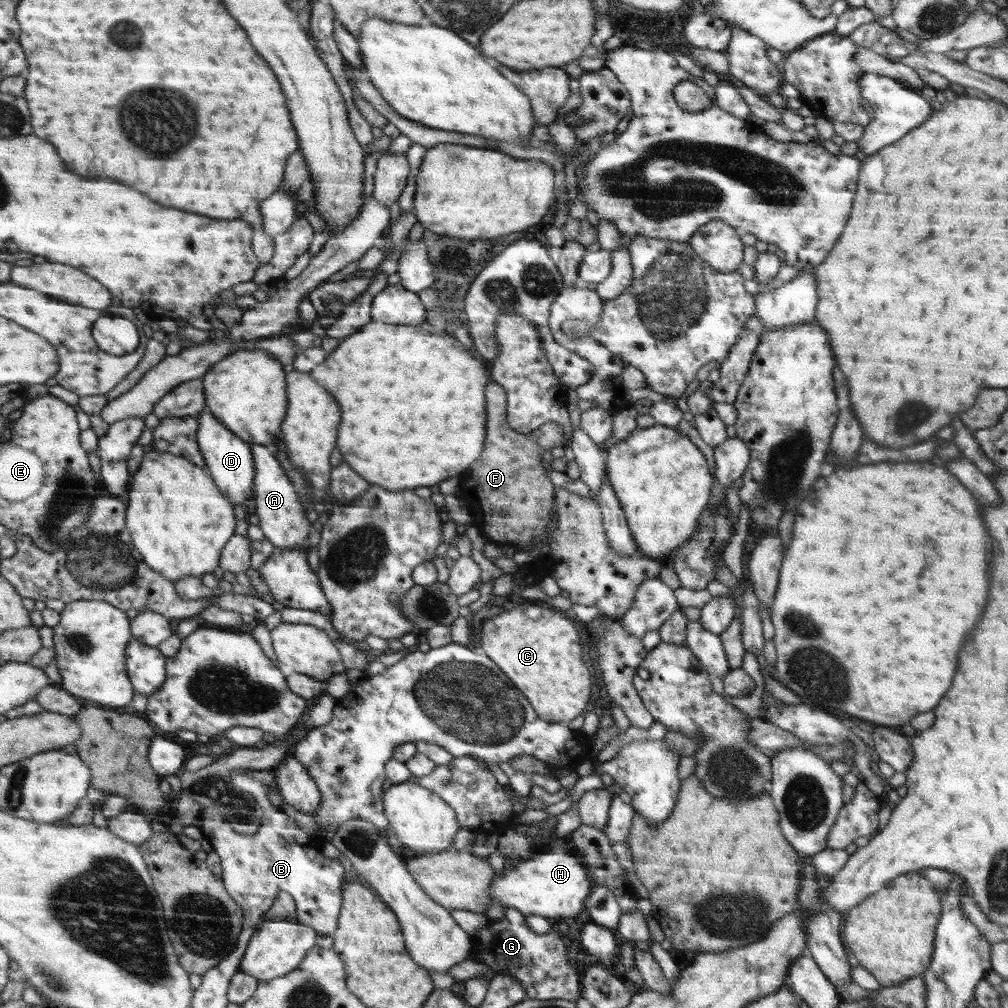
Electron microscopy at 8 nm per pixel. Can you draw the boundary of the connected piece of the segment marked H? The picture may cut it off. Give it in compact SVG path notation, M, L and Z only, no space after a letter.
M562 845L554 846L548 852L537 853L514 862L511 869L497 873L490 884L492 906L488 908L488 919L501 919L508 907L518 909L524 916L537 914L543 917L571 917L578 914L592 892L592 880L583 860L576 855L576 849Z

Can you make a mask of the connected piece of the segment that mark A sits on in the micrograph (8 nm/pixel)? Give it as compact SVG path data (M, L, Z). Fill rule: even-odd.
M260 444L251 445L255 460L255 479L254 479L254 504L250 511L255 512L260 519L258 526L262 529L265 538L267 538L274 547L281 549L292 549L294 547L306 547L310 550L310 542L306 542L308 536L308 526L310 521L304 518L302 514L302 504L296 494L296 490L290 484L290 478L286 478L284 470L280 468L278 460L268 452L266 446Z

